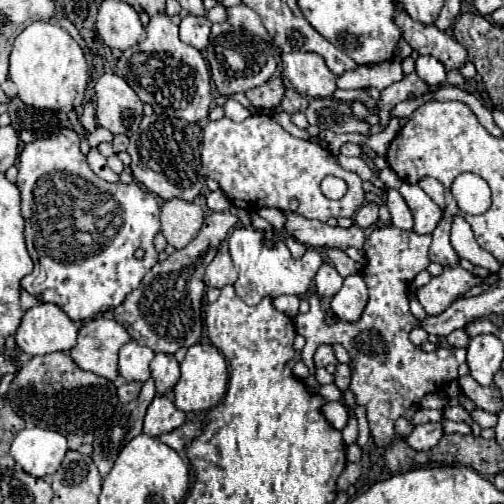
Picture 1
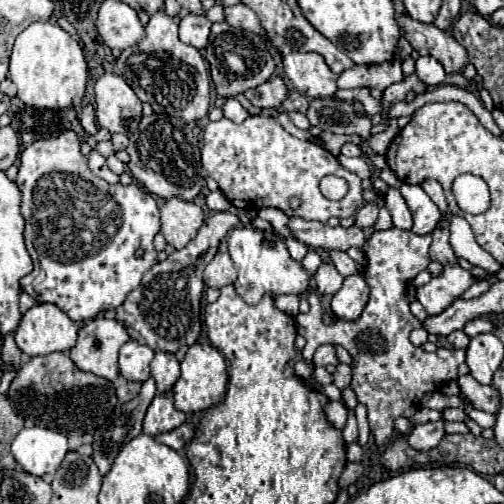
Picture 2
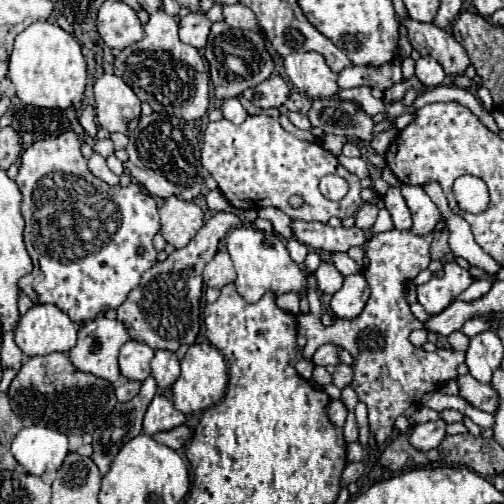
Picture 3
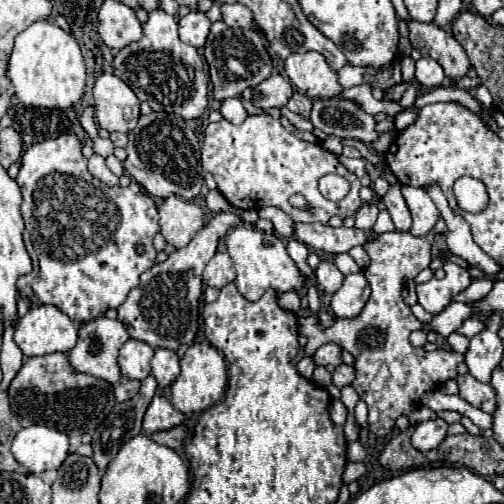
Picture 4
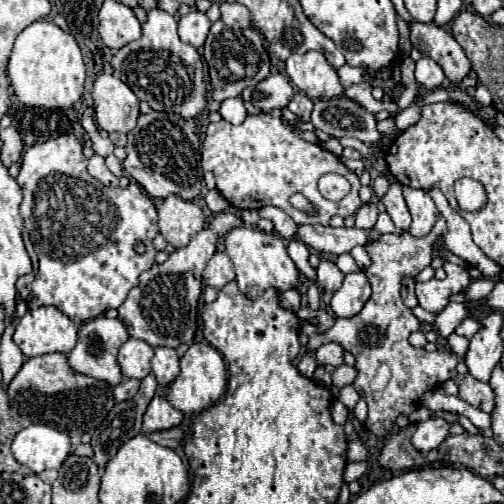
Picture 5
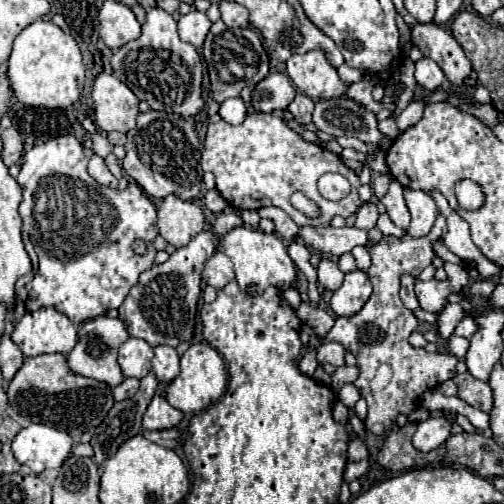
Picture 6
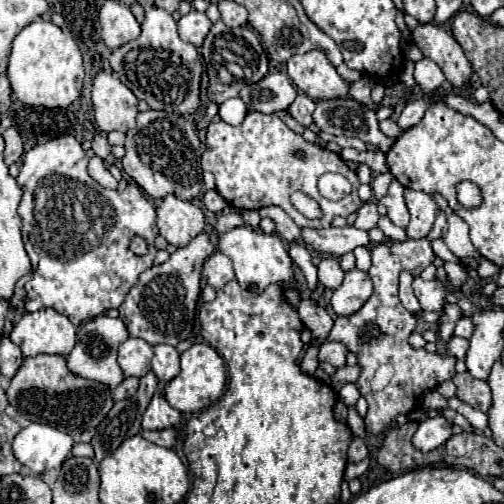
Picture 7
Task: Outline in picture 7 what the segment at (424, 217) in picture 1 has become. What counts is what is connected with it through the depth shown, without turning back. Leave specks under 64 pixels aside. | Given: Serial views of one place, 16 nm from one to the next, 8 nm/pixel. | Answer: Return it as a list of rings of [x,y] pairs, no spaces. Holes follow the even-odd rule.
[[[404,190],[404,198],[410,210],[410,226],[406,228],[406,234],[410,238],[424,238],[428,236],[428,232],[432,230],[432,224],[436,220],[436,212],[438,206],[434,202],[434,198],[426,192],[418,192],[418,190]]]

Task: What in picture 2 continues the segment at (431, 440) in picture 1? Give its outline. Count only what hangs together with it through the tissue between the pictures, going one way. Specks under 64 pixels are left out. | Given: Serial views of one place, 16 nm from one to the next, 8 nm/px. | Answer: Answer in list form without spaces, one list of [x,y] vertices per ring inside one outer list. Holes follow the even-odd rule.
[[[442,420],[428,422],[428,424],[414,426],[414,430],[408,436],[408,444],[412,448],[416,448],[416,450],[428,452],[428,450],[432,450],[432,448],[438,446],[438,442],[442,440],[442,436],[444,436],[444,422]]]

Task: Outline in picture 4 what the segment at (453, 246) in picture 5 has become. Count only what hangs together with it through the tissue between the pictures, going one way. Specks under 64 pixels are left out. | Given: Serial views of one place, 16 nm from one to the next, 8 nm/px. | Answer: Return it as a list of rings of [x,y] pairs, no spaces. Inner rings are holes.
[[[430,184],[426,188],[426,192],[434,200],[434,204],[438,206],[442,218],[446,220],[446,226],[448,226],[446,243],[450,252],[467,262],[476,264],[480,270],[484,270],[484,274],[498,274],[500,264],[496,264],[484,250],[480,250],[480,246],[473,240],[470,224],[460,214],[450,210],[448,200],[442,194],[442,190],[438,188],[438,184]]]

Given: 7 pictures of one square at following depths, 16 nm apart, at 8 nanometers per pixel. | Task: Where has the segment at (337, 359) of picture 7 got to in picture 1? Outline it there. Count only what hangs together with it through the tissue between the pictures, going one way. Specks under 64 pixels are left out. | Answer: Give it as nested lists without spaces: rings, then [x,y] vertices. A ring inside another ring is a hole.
[[[326,344],[318,346],[318,350],[314,354],[314,364],[316,364],[316,368],[328,366],[328,364],[338,364],[338,360],[334,356],[334,350],[330,346],[326,346]]]

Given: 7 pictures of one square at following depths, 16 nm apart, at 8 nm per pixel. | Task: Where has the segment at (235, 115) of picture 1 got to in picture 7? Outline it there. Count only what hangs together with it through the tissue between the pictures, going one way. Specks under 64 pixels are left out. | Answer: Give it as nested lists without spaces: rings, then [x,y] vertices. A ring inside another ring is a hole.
[[[228,98],[226,102],[220,104],[220,110],[218,110],[220,118],[232,126],[238,126],[244,122],[244,116],[248,114],[246,110],[246,104],[242,102],[242,98]]]

